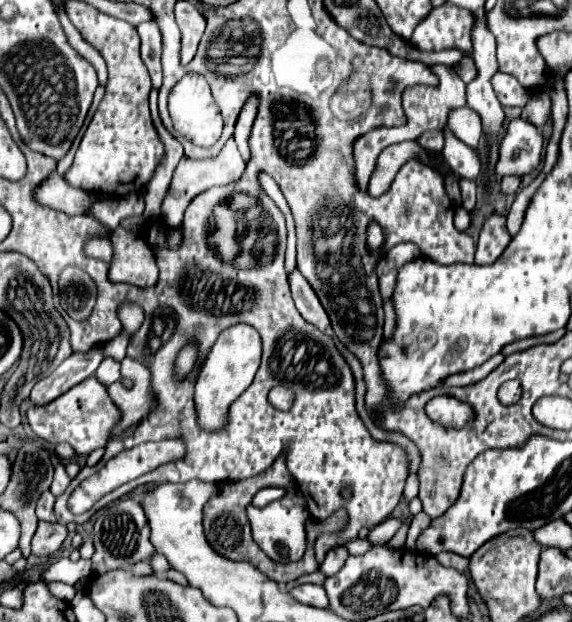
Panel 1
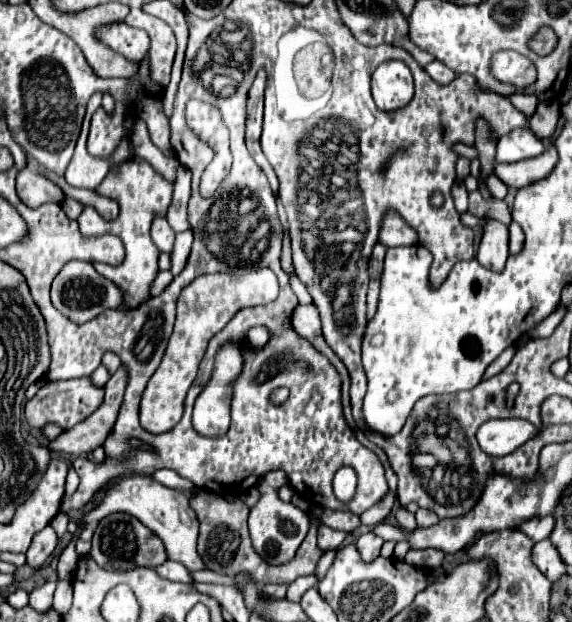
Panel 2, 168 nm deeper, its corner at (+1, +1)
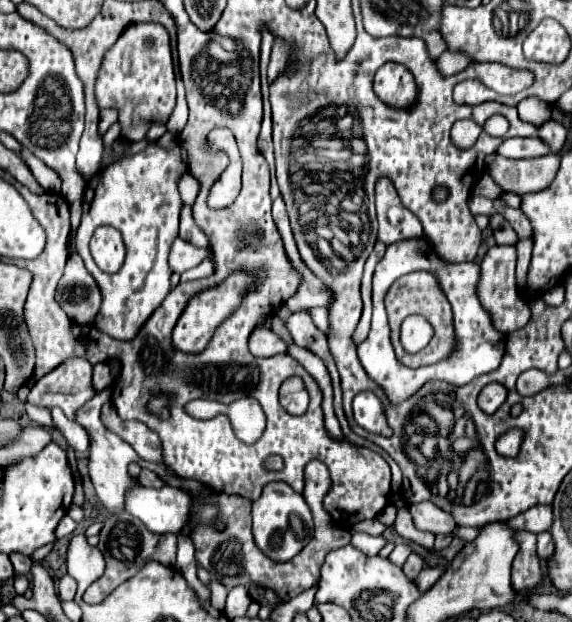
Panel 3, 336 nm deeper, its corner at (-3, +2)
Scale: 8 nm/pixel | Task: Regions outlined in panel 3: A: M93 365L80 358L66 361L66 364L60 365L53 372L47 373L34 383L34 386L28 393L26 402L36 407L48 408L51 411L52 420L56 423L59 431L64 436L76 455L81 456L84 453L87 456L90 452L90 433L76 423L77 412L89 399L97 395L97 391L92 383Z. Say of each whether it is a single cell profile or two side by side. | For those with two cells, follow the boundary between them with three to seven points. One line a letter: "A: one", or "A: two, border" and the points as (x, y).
A: two, border (50, 409), (57, 407), (69, 420), (74, 420)

